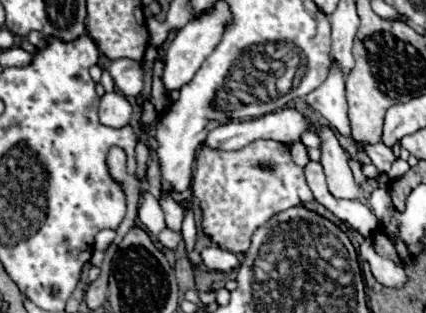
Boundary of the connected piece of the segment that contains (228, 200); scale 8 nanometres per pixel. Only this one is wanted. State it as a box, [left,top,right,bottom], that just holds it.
[193,141,313,253]

